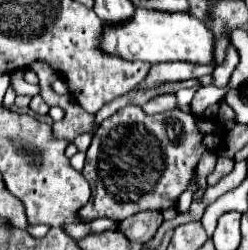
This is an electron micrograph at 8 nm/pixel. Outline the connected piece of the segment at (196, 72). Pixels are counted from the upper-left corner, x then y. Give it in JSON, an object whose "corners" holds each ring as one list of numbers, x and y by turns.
{"corners":[[169,62,169,64,155,64,151,72,147,74,147,80,139,84,137,88,155,88,163,82,179,82,189,78,199,78,205,74,211,74,215,70,217,62,211,64,191,64,191,62]]}

